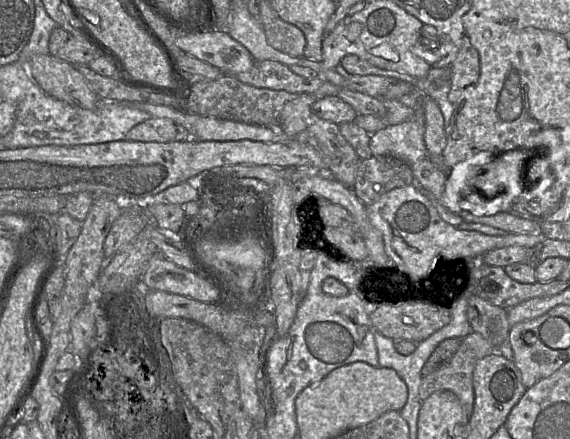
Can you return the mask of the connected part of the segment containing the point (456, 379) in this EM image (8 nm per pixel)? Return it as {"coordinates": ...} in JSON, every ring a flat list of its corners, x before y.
{"coordinates":[[472,331,462,339,447,364,423,377,419,387,420,401,436,391,448,390,457,396,465,413,470,416,474,406,474,368,479,360,494,352,495,349,485,338]]}

